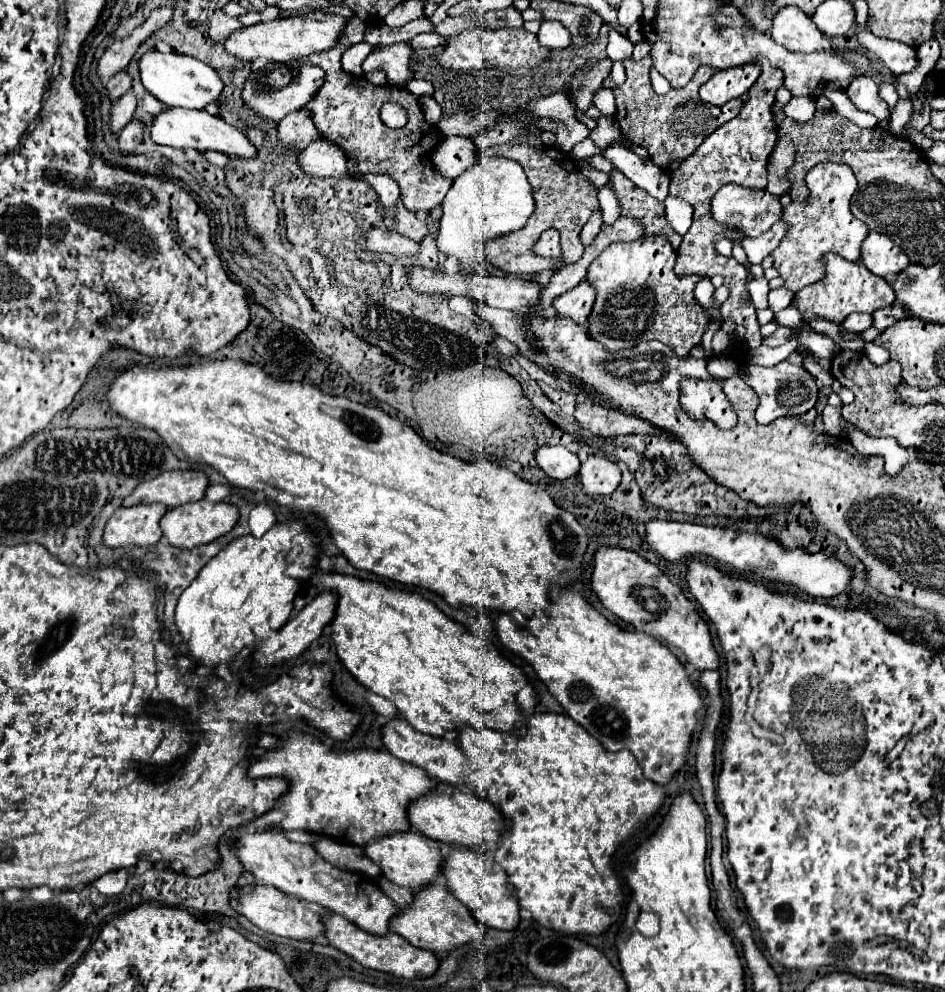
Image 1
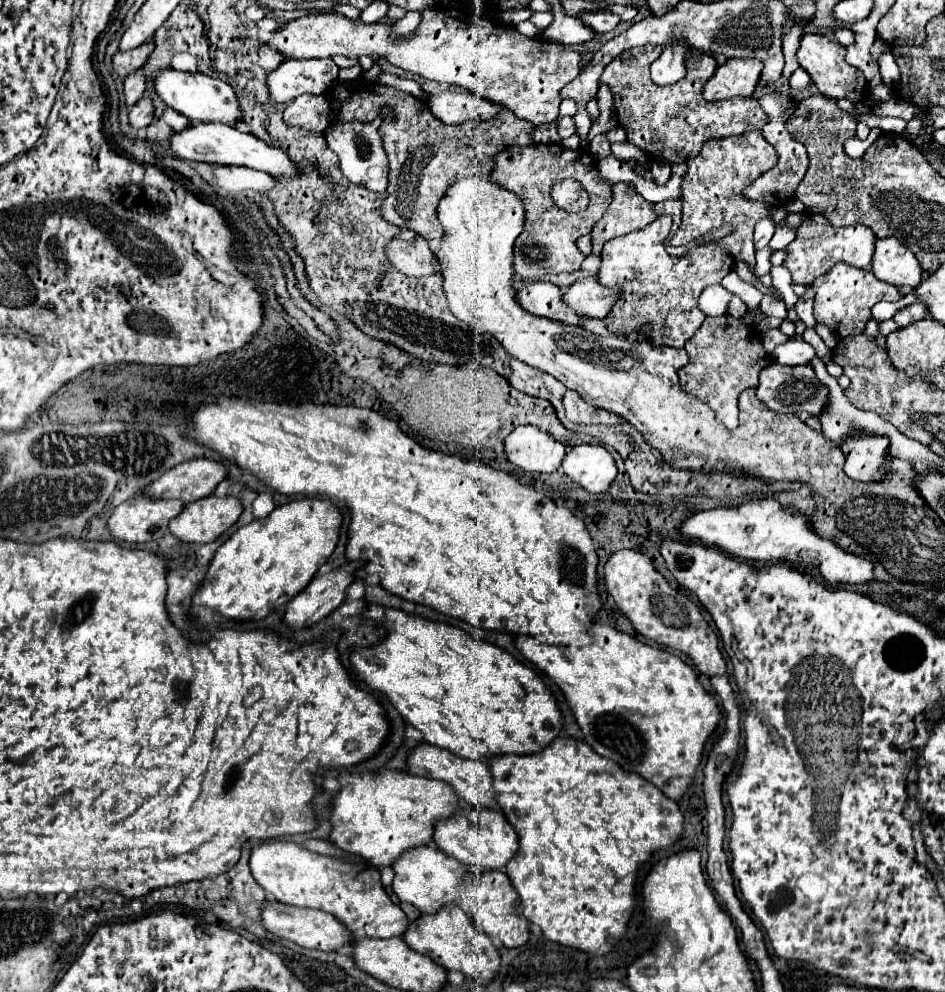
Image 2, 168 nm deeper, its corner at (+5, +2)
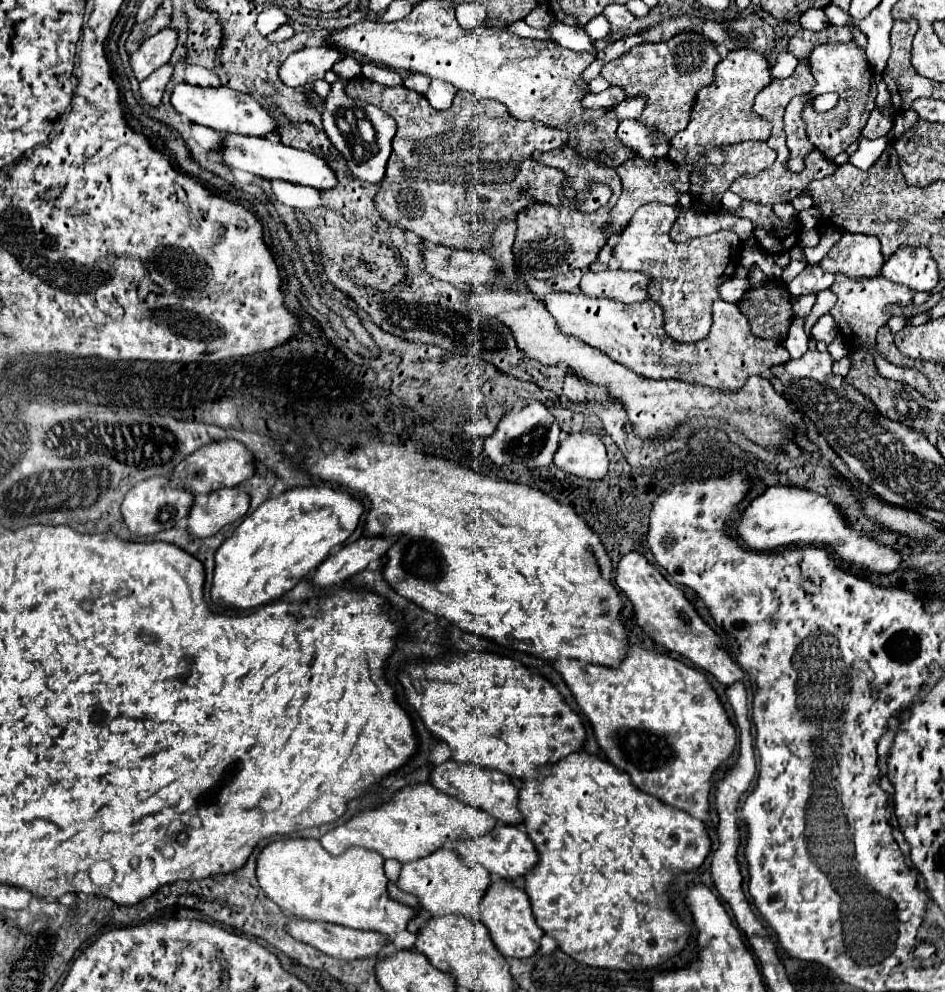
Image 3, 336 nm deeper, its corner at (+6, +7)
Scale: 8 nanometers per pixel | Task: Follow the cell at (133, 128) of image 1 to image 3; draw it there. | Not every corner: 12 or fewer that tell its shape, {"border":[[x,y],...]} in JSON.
{"border":[[172,65],[156,69],[140,83],[144,103],[160,105]]}

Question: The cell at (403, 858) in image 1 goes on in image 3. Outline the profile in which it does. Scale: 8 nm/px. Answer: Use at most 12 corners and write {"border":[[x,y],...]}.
{"border":[[452,849],[402,865],[398,889],[432,915],[472,915],[490,873]]}

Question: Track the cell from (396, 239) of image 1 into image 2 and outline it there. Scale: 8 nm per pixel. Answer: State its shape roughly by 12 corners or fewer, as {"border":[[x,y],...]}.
{"border":[[395,238],[385,246],[403,274],[423,278],[437,272],[425,238]]}

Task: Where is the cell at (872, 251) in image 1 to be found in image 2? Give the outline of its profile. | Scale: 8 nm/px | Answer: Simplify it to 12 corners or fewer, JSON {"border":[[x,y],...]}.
{"border":[[897,238],[875,244],[871,272],[915,290],[923,268]]}

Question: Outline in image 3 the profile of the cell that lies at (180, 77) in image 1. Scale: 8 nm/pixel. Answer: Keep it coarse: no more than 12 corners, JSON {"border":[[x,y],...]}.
{"border":[[176,83],[174,109],[190,123],[262,137],[276,119],[230,87]]}

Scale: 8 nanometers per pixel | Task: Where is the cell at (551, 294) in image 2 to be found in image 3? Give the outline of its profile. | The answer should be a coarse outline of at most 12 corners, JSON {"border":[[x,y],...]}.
{"border":[[552,291],[558,329],[642,377],[738,391],[790,359],[716,301],[676,343],[654,301]]}

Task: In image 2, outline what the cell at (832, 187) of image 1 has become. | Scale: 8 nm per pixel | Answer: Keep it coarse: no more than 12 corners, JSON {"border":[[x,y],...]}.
{"border":[[805,218],[787,246],[793,282],[809,286],[845,262],[869,268],[875,234]]}

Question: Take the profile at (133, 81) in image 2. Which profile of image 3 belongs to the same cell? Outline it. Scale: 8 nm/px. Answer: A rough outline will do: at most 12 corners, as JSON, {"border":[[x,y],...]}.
{"border":[[170,27],[130,57],[138,81],[170,61],[178,33]]}

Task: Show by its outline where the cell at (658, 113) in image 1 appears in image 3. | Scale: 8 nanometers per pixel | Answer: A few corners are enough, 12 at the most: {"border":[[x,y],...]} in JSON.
{"border":[[678,33],[642,43],[602,67],[638,123],[672,141],[720,55]]}

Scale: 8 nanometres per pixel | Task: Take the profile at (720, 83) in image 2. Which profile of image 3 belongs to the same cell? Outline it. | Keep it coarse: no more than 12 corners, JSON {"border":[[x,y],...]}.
{"border":[[752,49],[730,51],[698,91],[668,157],[690,165],[722,145],[766,141],[752,111],[772,79]]}

